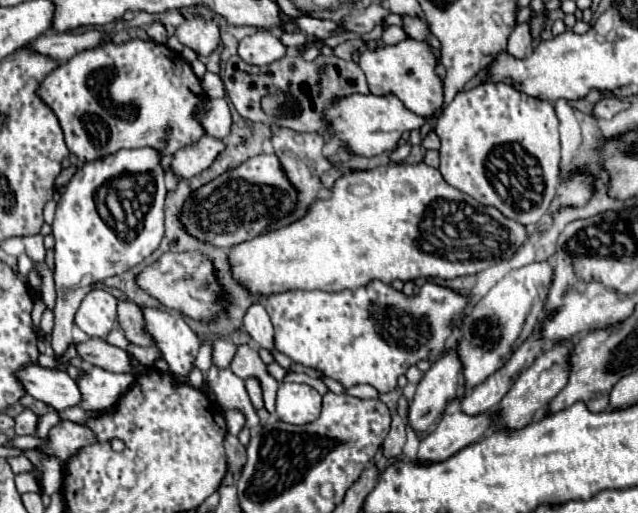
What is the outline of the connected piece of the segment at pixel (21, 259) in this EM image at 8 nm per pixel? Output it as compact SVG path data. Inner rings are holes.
M18 255L18 275L28 283L28 273L32 271L32 267L34 267L34 263L28 259L28 255Z

